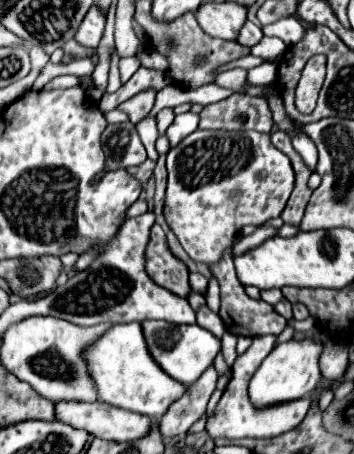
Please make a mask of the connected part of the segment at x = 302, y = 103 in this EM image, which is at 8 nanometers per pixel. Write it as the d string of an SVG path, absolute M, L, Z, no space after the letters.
M315 55L308 60L302 78L296 86L296 108L298 110L314 110L318 102L318 94L326 76L325 55Z

